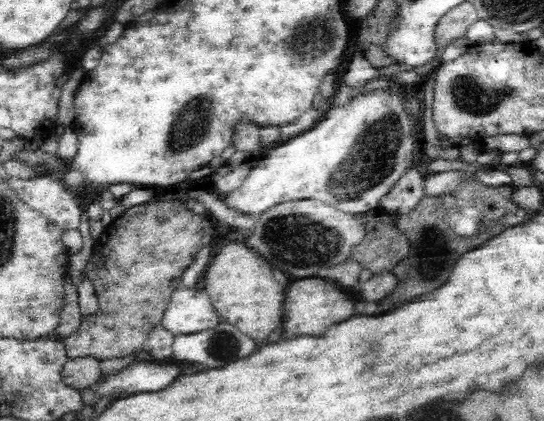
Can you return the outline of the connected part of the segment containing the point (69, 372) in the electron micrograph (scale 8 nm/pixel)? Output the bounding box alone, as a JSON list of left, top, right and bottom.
[61,357,102,391]

